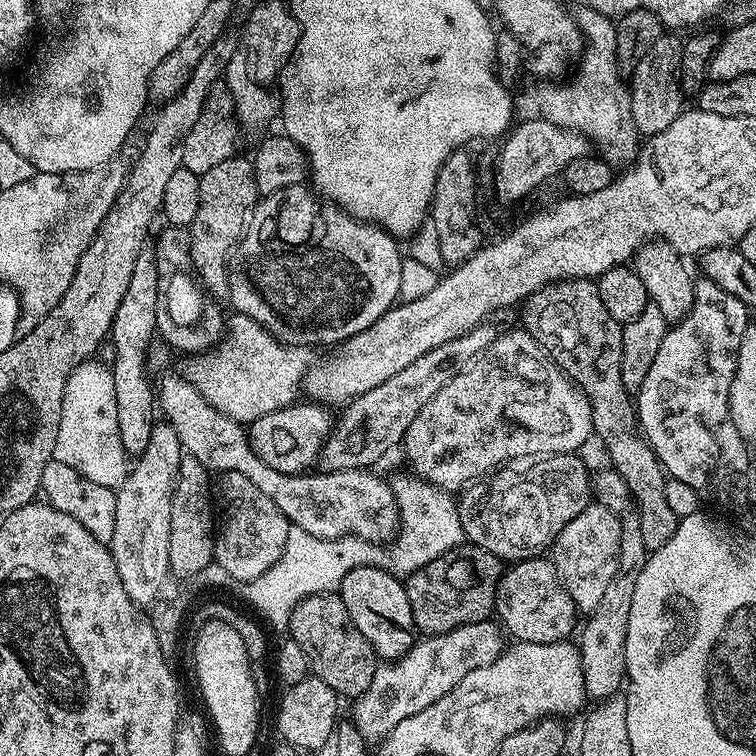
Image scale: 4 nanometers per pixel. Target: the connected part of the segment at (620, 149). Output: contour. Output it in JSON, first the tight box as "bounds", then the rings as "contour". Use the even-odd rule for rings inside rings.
{"bounds":[539,6,638,161],"contour":[[[587,6],[581,8],[578,23],[584,45],[578,67],[567,82],[552,82],[544,86],[540,92],[539,115],[564,128],[581,132],[586,137],[601,136],[608,143],[602,152],[609,161],[635,161],[638,156],[638,133],[630,110],[632,94],[625,77],[624,80],[620,77],[622,69],[620,61],[616,59],[616,26],[613,17]]]}

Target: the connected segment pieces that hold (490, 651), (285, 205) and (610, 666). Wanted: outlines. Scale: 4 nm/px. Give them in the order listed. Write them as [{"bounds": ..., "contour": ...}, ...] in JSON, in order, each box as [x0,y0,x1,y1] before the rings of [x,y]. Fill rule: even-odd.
[{"bounds":[351,619,506,742],"contour":[[[491,619],[417,639],[405,656],[377,667],[374,682],[370,682],[361,696],[355,697],[351,723],[355,724],[365,742],[379,742],[398,726],[398,722],[418,714],[418,710],[426,710],[426,706],[434,706],[438,698],[450,694],[470,670],[490,666],[505,647],[506,636],[501,625]]]},{"bounds":[228,184,404,346],"contour":[[[295,184],[289,188],[283,188],[280,192],[267,193],[252,210],[244,239],[240,241],[238,257],[240,256],[240,273],[235,273],[231,279],[228,290],[228,300],[236,307],[235,311],[241,316],[248,316],[257,323],[264,325],[273,336],[281,338],[286,342],[301,346],[313,346],[312,344],[336,344],[347,342],[364,332],[382,314],[393,307],[401,299],[400,287],[404,284],[404,264],[400,261],[400,248],[397,237],[391,236],[379,223],[359,220],[352,216],[339,204],[333,204],[327,198],[321,198],[315,191],[309,190],[304,184]]]},{"bounds":[579,514,649,702],"contour":[[[635,514],[623,517],[620,525],[620,568],[610,586],[602,594],[596,611],[587,617],[588,625],[579,633],[580,661],[584,667],[584,690],[596,702],[603,702],[619,693],[626,684],[626,626],[630,626],[630,606],[634,599],[634,585],[638,574],[649,558],[646,542],[642,542],[642,526]]]}]

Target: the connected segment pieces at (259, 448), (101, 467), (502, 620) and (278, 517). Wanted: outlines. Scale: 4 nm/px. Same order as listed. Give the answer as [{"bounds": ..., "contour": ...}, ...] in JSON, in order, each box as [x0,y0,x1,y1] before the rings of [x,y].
[{"bounds":[250,402,334,475],"contour":[[[297,402],[288,408],[274,410],[270,414],[262,414],[250,426],[250,439],[253,450],[260,456],[262,462],[274,470],[287,475],[307,473],[319,461],[324,443],[328,440],[334,427],[334,416],[327,412],[320,402]]]},{"bounds":[56,408,130,490],"contour":[[[118,408],[72,410],[72,418],[60,418],[56,452],[75,472],[98,486],[116,490],[129,475],[130,454],[123,448],[119,433]]]},{"bounds":[495,558,578,644],"contour":[[[531,558],[517,560],[512,568],[501,575],[496,584],[495,615],[503,631],[513,641],[526,644],[559,644],[567,641],[572,631],[575,633],[578,609],[570,594],[556,573],[551,559]]]},{"bounds":[214,472,290,582],"contour":[[[220,472],[218,480],[218,531],[214,560],[233,581],[249,582],[265,574],[283,556],[290,523],[278,508],[243,474]]]}]

